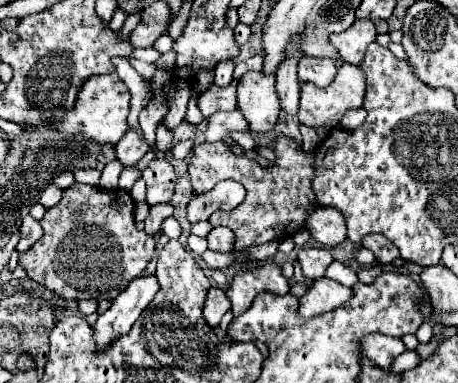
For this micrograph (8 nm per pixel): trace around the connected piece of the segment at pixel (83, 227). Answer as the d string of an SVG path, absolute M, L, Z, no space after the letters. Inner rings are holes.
M84 183L64 189L58 205L42 217L44 237L20 253L18 265L28 277L64 299L116 299L132 279L142 277L154 253L154 237L136 229L134 199L124 189L104 191ZM80 211L80 221L76 217Z

